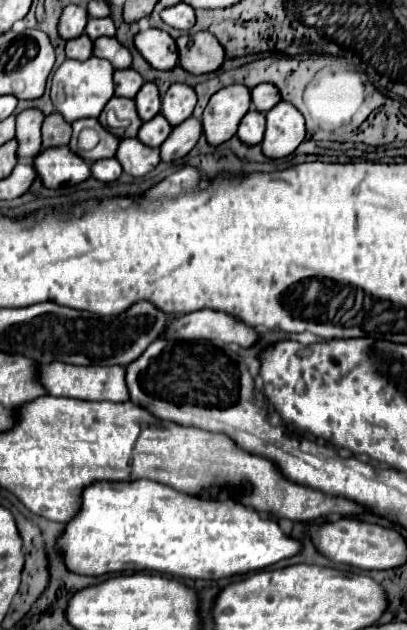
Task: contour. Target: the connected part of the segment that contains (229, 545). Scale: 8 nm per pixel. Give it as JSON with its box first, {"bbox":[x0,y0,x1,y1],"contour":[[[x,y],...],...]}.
{"bbox":[57,481,299,579],"contour":[[[97,481],[91,483],[89,487],[83,489],[81,493],[81,507],[79,511],[73,515],[73,519],[69,519],[65,523],[65,531],[59,535],[57,539],[57,547],[63,555],[65,567],[69,567],[69,571],[77,571],[79,575],[103,575],[103,573],[119,573],[119,571],[157,571],[163,575],[171,575],[171,577],[183,577],[183,579],[221,579],[221,577],[233,577],[239,573],[247,573],[247,571],[257,571],[257,569],[265,569],[285,557],[291,557],[299,551],[299,543],[289,539],[275,521],[263,519],[257,511],[247,509],[241,503],[235,501],[211,501],[211,499],[197,499],[193,495],[185,495],[179,493],[175,489],[171,489],[169,485],[161,485],[155,481]]]}

